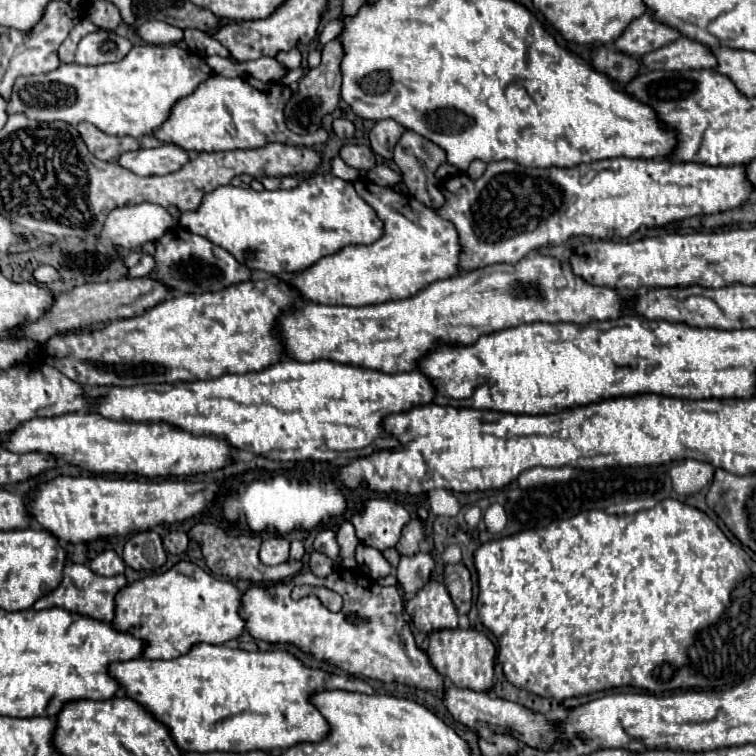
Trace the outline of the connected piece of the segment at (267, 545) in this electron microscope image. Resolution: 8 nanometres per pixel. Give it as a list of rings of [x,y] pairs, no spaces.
[[[273,536],[263,540],[261,544],[261,562],[265,564],[281,564],[289,560],[289,540],[283,536]]]

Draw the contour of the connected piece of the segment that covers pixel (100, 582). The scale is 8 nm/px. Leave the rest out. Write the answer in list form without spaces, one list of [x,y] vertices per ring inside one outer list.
[[[67,564],[65,570],[63,570],[63,582],[59,584],[59,588],[53,590],[51,594],[43,596],[41,600],[37,600],[33,610],[43,610],[43,608],[55,608],[57,606],[57,608],[63,608],[63,610],[69,610],[69,612],[91,616],[95,620],[113,622],[117,590],[125,588],[127,584],[129,582],[127,582],[125,574],[103,578],[103,576],[93,574],[93,570],[89,570],[89,566],[85,566],[85,564]]]

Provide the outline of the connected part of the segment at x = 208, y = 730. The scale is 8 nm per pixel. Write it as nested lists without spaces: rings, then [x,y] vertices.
[[[199,644],[185,656],[175,660],[149,660],[135,658],[127,662],[117,662],[111,666],[113,678],[125,690],[125,694],[145,706],[157,720],[169,726],[175,744],[183,752],[283,752],[301,742],[319,742],[329,734],[329,722],[321,712],[311,704],[311,696],[317,690],[345,690],[373,694],[373,688],[359,676],[337,676],[321,668],[305,666],[297,656],[287,650],[269,650],[269,652],[245,652],[231,650],[213,644]]]

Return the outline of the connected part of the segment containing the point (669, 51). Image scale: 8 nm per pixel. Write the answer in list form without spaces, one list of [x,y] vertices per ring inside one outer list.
[[[681,36],[679,40],[645,54],[641,64],[647,70],[691,70],[715,68],[717,58],[709,46],[701,46],[701,42],[693,42],[691,38]]]

